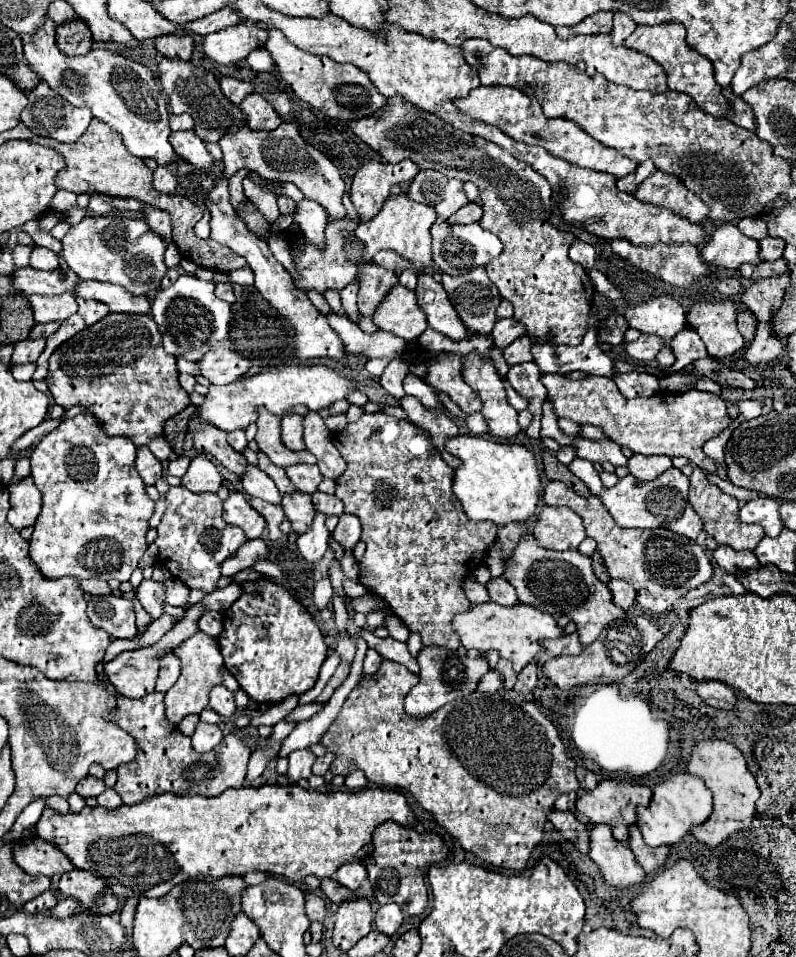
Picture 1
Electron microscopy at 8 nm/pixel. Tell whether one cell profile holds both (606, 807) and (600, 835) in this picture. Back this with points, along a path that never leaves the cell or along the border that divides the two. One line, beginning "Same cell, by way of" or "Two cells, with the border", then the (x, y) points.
Two cells, with the border (594, 824), (606, 824), (606, 826), (609, 826), (612, 829), (613, 837), (615, 837), (617, 841), (627, 842)

